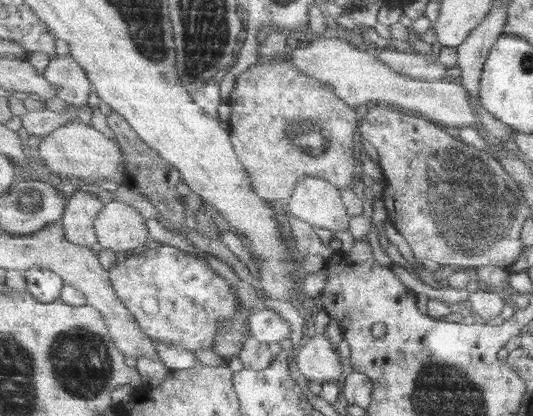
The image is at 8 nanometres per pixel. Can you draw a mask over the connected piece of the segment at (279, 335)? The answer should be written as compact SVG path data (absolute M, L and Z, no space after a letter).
M258 307L251 314L249 331L250 336L258 338L262 343L280 343L293 334L290 323L280 313L265 307Z

